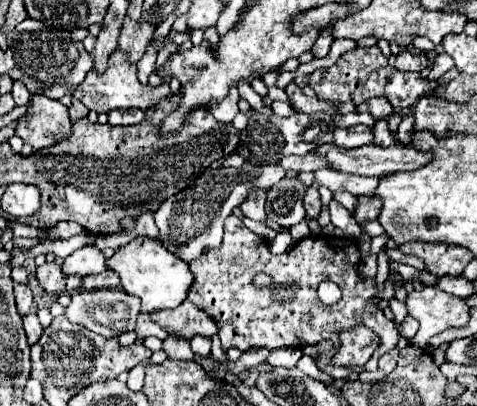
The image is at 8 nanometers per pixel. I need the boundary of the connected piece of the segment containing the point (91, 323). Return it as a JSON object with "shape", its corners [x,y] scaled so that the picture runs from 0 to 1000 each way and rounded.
{"shape":[[[164,714],[151,729],[147,754],[138,759],[138,778],[147,793],[172,798],[193,818],[214,823],[218,833],[247,833],[256,818],[281,813],[289,773],[294,773],[289,734],[256,714]]]}

